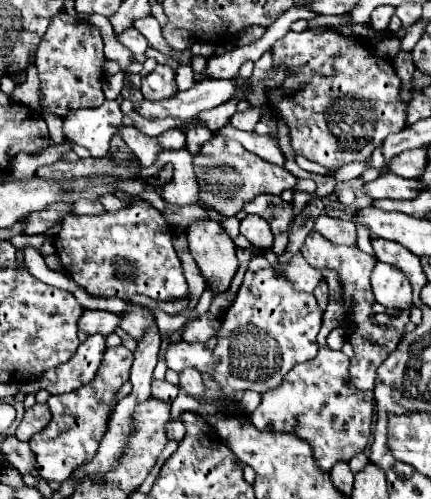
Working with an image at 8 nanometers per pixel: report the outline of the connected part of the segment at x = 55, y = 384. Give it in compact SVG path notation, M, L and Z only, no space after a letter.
M93 334L79 344L75 356L69 362L65 362L63 366L57 366L55 370L47 370L43 378L23 382L19 390L37 392L39 388L47 388L51 394L65 394L65 392L77 390L79 386L89 384L95 378L103 352L105 352L105 336Z

